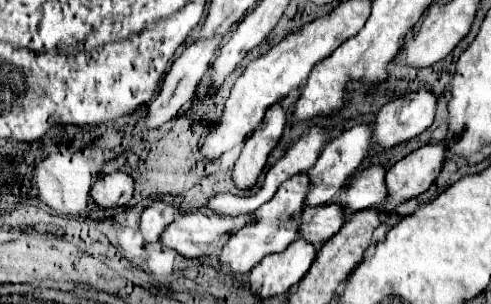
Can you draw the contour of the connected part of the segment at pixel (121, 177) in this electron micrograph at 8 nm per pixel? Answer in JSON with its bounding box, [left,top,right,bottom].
[90,171,134,209]

